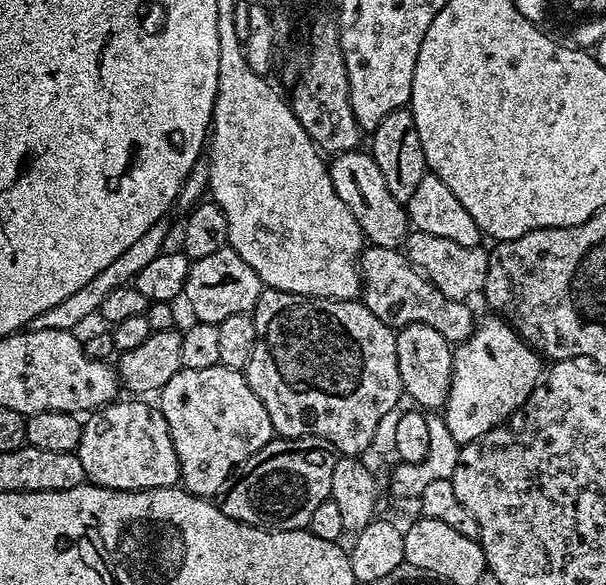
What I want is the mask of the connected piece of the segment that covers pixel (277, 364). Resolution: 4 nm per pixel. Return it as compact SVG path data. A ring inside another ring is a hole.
M267 288L259 295L255 303L253 313L257 338L253 342L253 354L249 354L249 362L245 369L247 384L261 398L261 406L265 406L265 414L269 414L269 422L272 429L280 437L296 440L302 436L316 436L322 440L328 440L336 453L345 456L359 456L363 451L367 452L373 442L373 432L377 422L389 410L393 410L399 403L399 396L404 395L401 374L397 370L397 332L390 328L377 314L368 310L367 305L358 299L353 300L326 300L325 298L313 298L312 296L298 296L288 292L279 292L276 288Z

